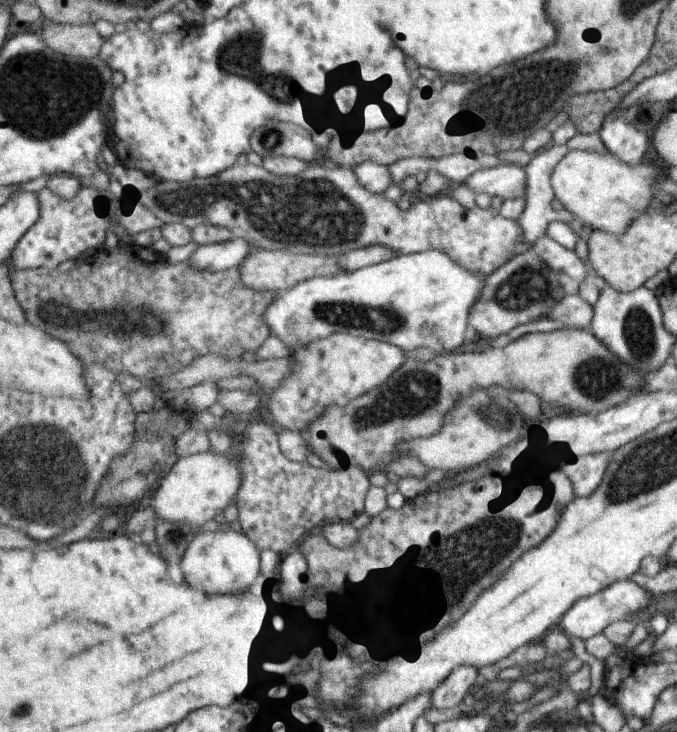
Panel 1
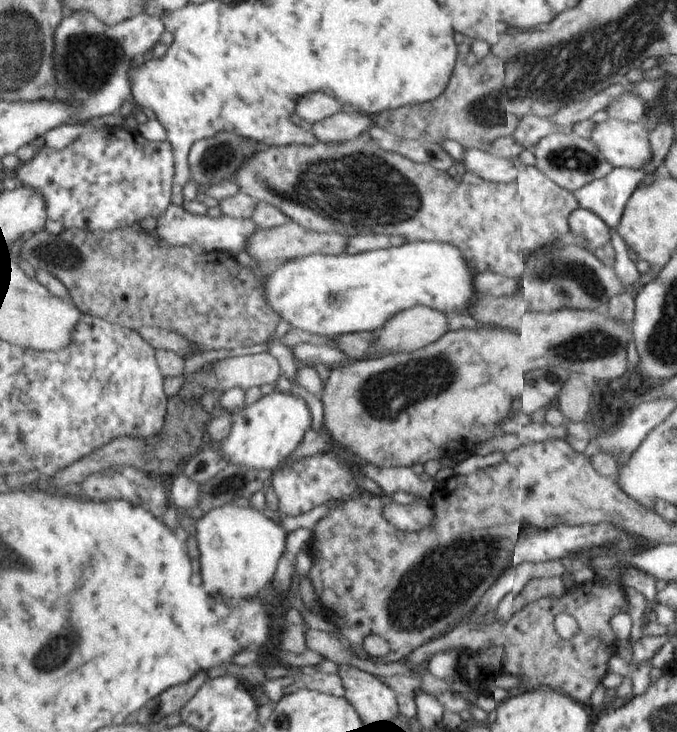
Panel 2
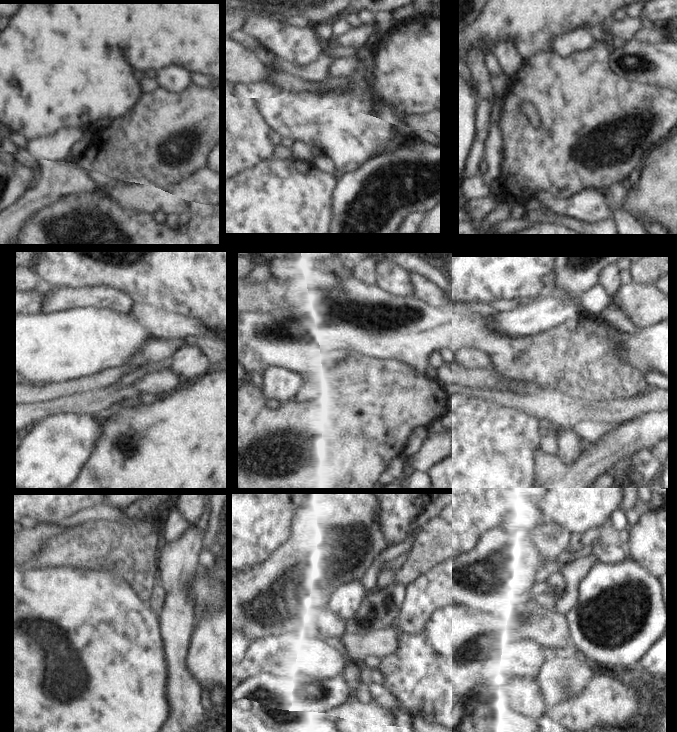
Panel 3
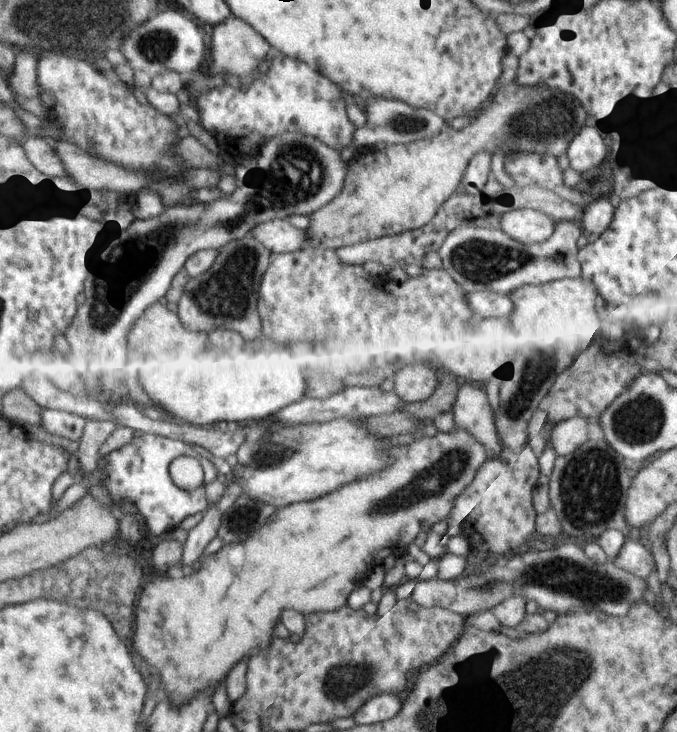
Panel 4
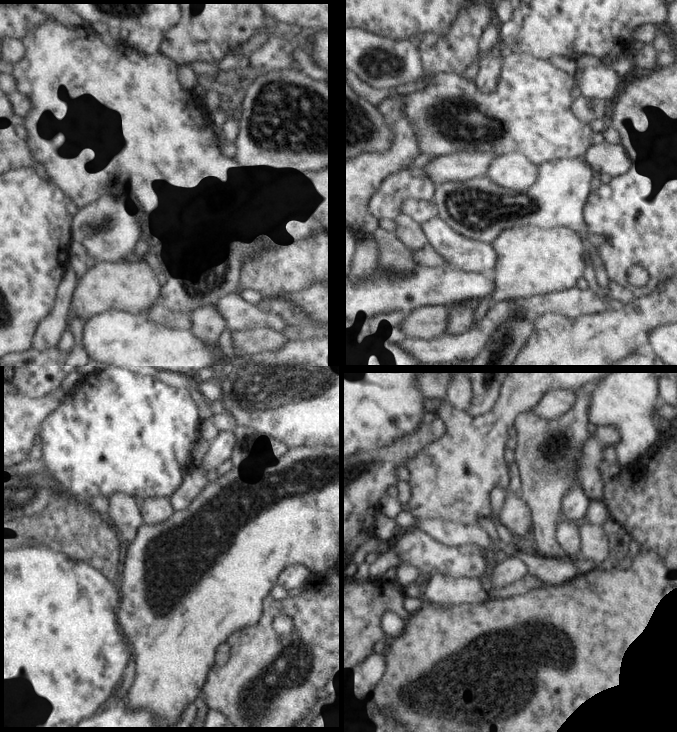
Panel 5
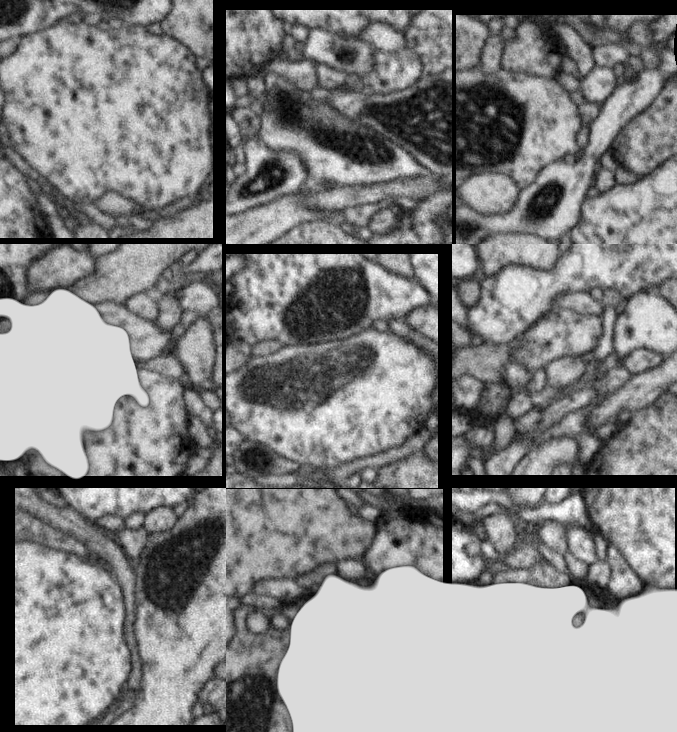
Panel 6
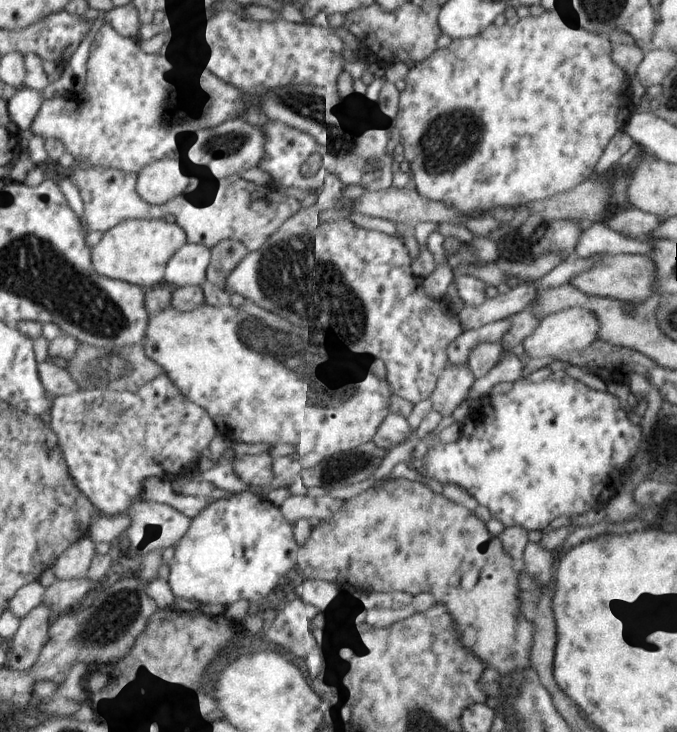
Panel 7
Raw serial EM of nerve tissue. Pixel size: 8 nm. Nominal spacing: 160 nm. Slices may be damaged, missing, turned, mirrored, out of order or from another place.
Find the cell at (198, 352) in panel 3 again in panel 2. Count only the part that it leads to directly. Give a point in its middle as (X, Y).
(409, 331)

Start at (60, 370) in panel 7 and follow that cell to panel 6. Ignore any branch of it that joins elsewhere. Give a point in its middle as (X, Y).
(565, 371)

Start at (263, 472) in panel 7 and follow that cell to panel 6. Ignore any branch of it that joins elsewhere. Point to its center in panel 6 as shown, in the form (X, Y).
(414, 482)

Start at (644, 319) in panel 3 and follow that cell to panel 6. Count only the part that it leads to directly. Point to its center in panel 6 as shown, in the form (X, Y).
(64, 265)

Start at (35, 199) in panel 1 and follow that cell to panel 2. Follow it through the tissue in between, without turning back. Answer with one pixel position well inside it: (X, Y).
(23, 212)

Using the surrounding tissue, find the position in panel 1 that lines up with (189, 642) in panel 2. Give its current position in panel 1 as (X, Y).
(164, 680)

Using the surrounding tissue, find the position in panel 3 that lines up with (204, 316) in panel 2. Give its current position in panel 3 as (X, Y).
(612, 374)

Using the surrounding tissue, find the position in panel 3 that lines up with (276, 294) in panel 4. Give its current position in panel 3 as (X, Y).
(76, 260)

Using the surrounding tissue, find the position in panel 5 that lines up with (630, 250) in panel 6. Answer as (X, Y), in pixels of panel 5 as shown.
(637, 263)

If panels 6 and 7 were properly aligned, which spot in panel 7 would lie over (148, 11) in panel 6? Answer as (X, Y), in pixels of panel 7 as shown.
(457, 18)

